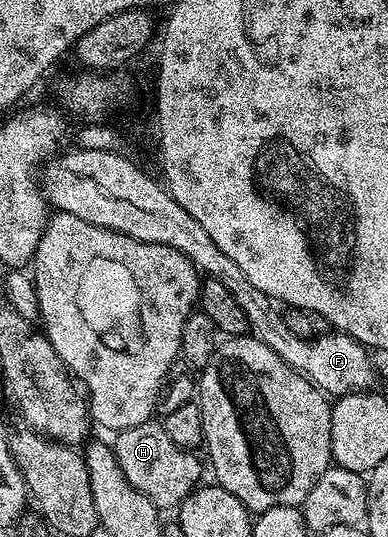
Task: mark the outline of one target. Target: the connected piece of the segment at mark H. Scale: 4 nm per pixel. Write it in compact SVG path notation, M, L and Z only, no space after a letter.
M150 420L135 428L127 428L114 438L117 439L112 439L111 445L119 460L119 468L123 468L123 476L131 488L143 492L143 496L147 496L147 500L162 512L180 507L183 499L192 494L202 481L198 455L171 444L171 436L167 436L160 421Z

